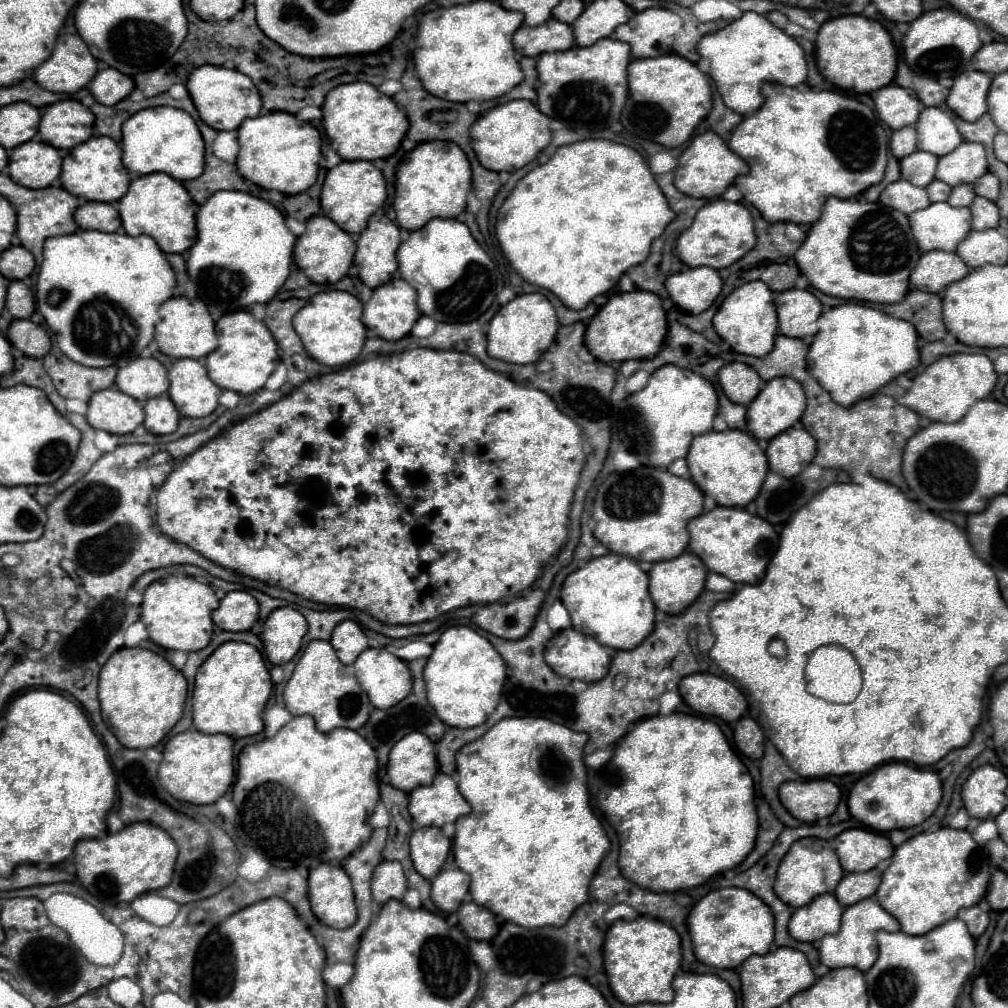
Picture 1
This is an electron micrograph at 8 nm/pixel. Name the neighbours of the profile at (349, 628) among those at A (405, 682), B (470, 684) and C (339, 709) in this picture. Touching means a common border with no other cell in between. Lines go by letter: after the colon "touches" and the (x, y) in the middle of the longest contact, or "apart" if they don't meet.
A: touches (359, 655)
B: apart
C: touches (337, 655)

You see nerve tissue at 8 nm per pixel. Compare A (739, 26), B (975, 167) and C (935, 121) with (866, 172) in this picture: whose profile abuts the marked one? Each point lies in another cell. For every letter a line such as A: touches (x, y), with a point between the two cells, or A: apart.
A: touches (763, 95)
B: apart
C: apart

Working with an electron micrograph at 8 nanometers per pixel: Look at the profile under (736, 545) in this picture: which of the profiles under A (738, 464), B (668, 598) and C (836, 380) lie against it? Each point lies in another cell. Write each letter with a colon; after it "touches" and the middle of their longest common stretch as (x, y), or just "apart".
A: touches (732, 506)
B: touches (700, 559)
C: apart

